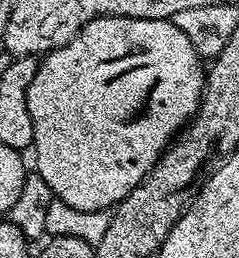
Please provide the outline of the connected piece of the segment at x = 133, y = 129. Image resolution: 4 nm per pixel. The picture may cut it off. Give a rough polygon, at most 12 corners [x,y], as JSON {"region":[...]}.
{"region":[[95,18],[29,84],[34,169],[110,211],[203,99],[165,18]]}

